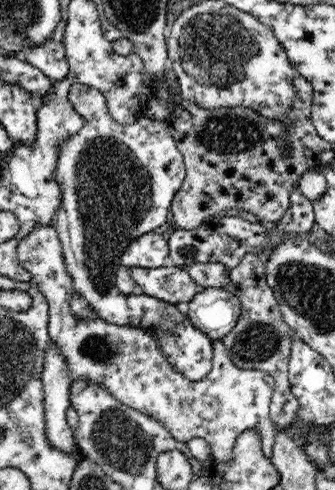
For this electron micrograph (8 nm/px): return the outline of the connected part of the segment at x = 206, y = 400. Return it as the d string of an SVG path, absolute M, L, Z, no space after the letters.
M37 226L21 239L17 247L17 256L28 279L37 283L37 288L44 294L49 304L48 334L51 344L56 344L61 355L67 361L68 376L72 382L89 380L103 386L119 402L130 406L147 416L163 423L167 430L179 442L189 443L193 438L201 438L211 448L216 463L227 462L234 458L234 446L241 433L257 429L262 437L262 450L267 458L271 458L279 428L269 417L269 403L275 388L274 379L260 369L241 369L235 366L226 352L223 342L213 341L212 370L206 378L199 382L191 382L177 373L177 370L165 357L158 339L149 329L118 326L102 322L99 318L77 320L69 305L69 298L74 295L73 279L67 272L62 253L62 244L54 226Z

